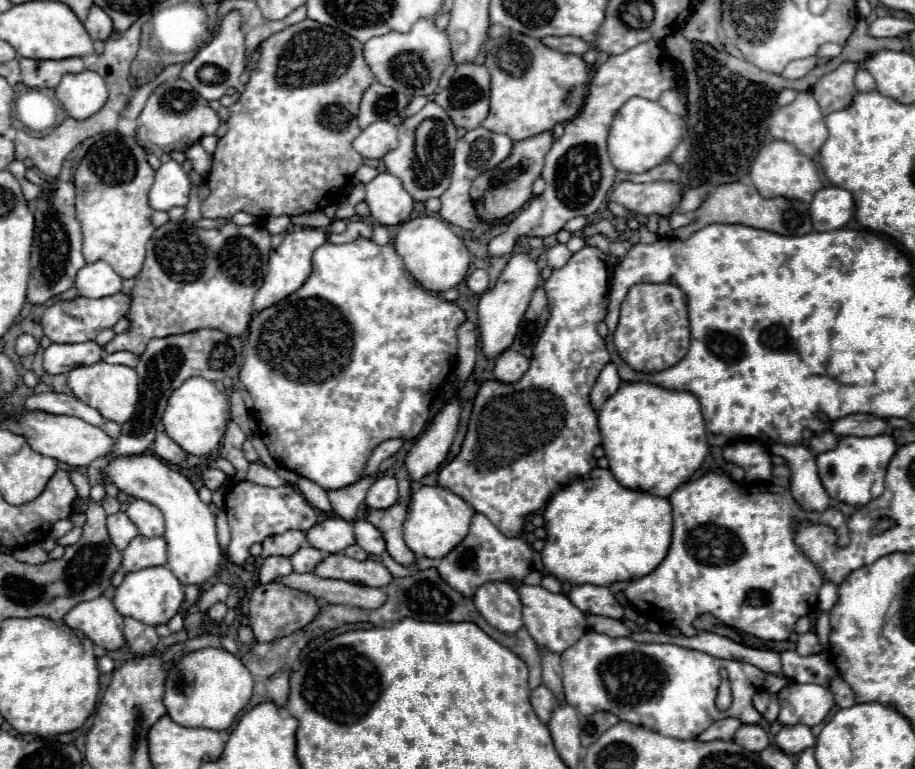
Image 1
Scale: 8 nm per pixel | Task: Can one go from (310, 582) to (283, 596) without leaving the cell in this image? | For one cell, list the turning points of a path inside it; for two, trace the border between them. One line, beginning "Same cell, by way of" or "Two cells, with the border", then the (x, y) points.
Two cells, with the border (278, 580), (278, 582), (284, 583), (291, 589), (308, 591), (313, 597), (322, 600), (325, 605)

